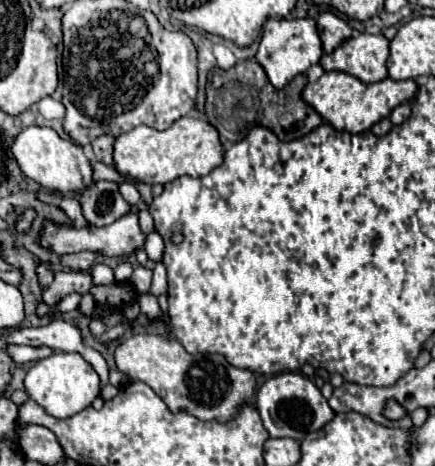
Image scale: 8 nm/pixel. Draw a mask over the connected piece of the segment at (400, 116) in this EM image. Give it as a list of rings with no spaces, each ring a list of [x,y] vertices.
[[[403,103],[403,105],[399,105],[399,107],[393,109],[393,113],[391,113],[389,119],[391,119],[393,125],[401,125],[409,117],[409,113],[411,113],[411,105],[409,103]]]

